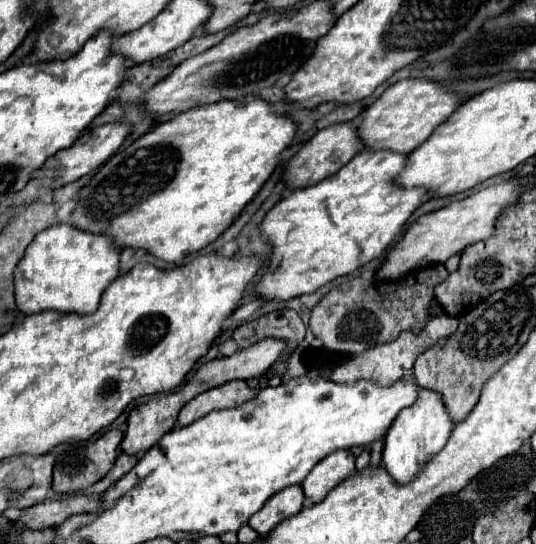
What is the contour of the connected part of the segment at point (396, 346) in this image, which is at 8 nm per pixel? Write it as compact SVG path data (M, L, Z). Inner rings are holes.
M445 313L431 317L427 321L427 325L423 327L421 333L413 333L413 331L403 331L393 343L379 343L377 347L371 347L369 351L361 353L361 355L353 355L349 361L345 361L343 365L335 367L331 373L331 379L337 383L353 383L355 379L373 379L379 385L391 385L397 379L401 379L409 369L413 369L415 359L429 347L433 347L437 343L437 339L451 335L457 329L459 321L447 317Z

